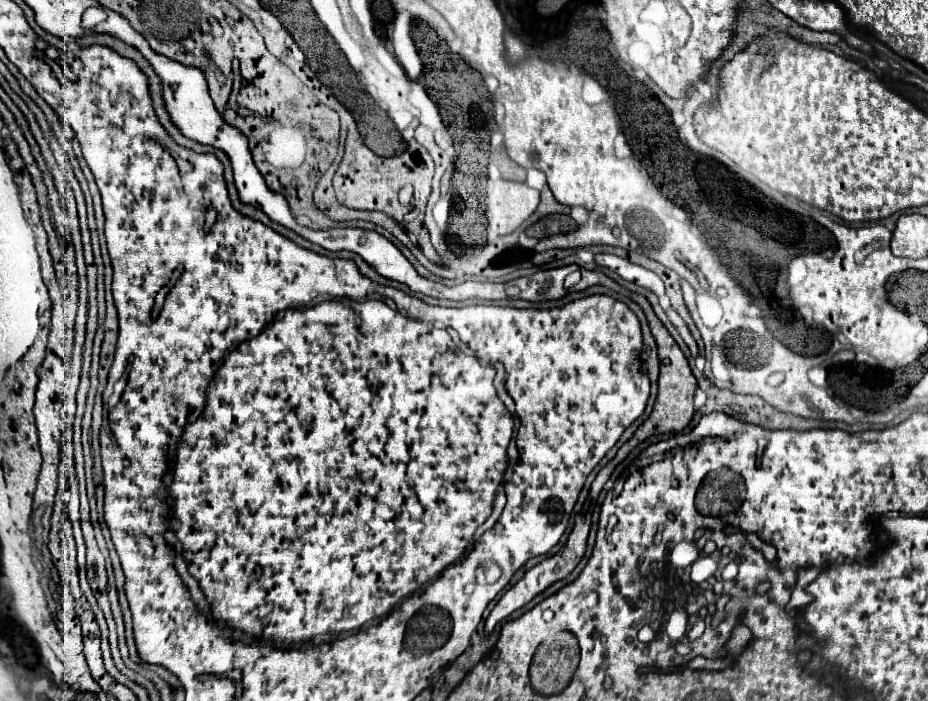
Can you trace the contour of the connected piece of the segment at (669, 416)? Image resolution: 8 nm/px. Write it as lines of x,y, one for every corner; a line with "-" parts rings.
661,364
661,366
659,366
659,392
657,392
657,400
655,400
655,406
653,406
651,416
640,425
633,437
619,448
617,456
597,474
597,478
595,478
593,484
591,484
591,490
589,490
589,498
595,500
595,498
599,496
603,484
609,480
615,470
615,466
617,466
619,462
623,462
633,448
652,436
655,428
657,435
661,434
661,432
657,432
658,428
663,428
664,433
677,433
682,432
683,428
689,426
689,422
691,422
691,418
693,418
693,414
695,414
695,410
693,410
693,394
695,394
695,390
697,390
697,380
695,380
695,376
691,374
689,364

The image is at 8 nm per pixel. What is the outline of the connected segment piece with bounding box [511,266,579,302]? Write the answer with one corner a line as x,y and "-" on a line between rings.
579,266
541,270
541,272
535,272
533,276
523,276
519,280
513,280
511,284
519,288
519,296
523,300
531,300
531,302
559,300
567,294
567,290
563,288
563,280
571,270
579,270

